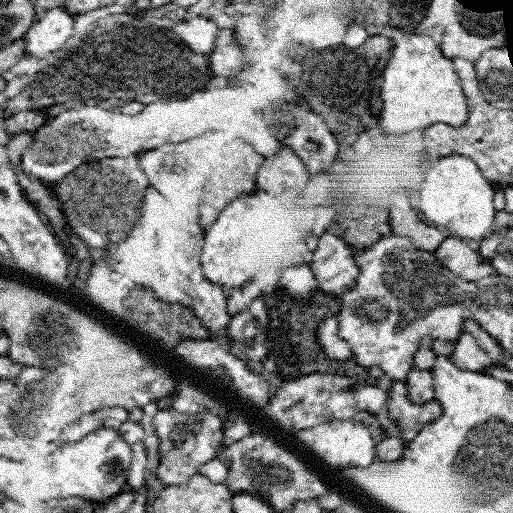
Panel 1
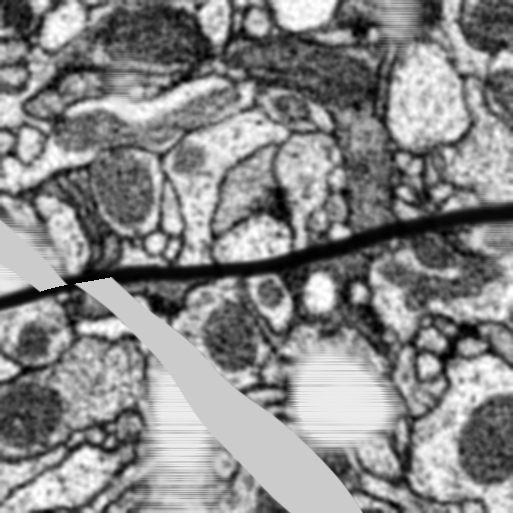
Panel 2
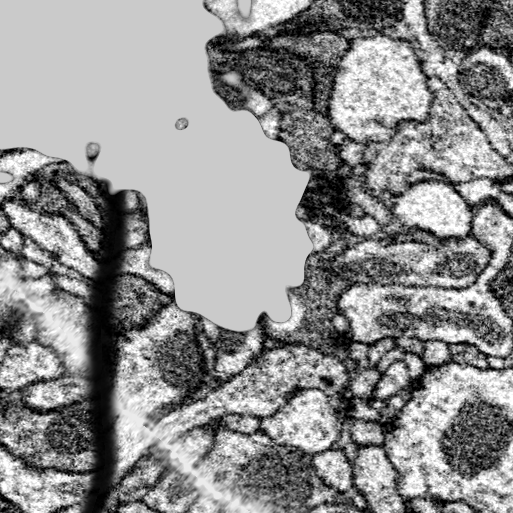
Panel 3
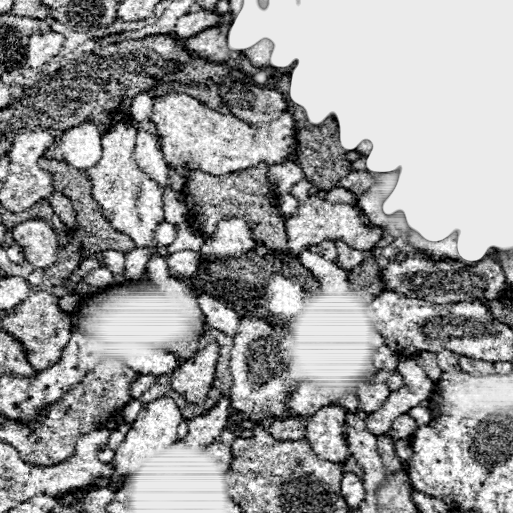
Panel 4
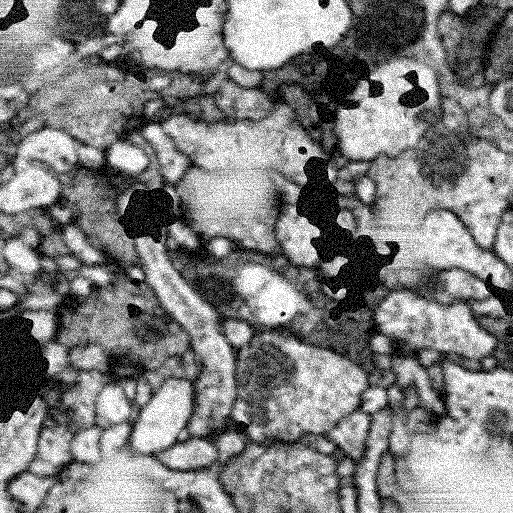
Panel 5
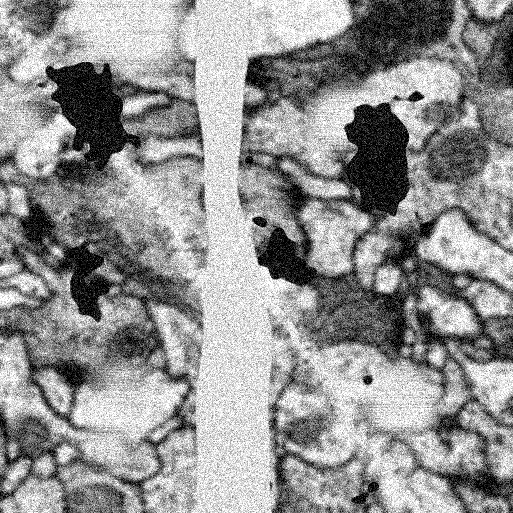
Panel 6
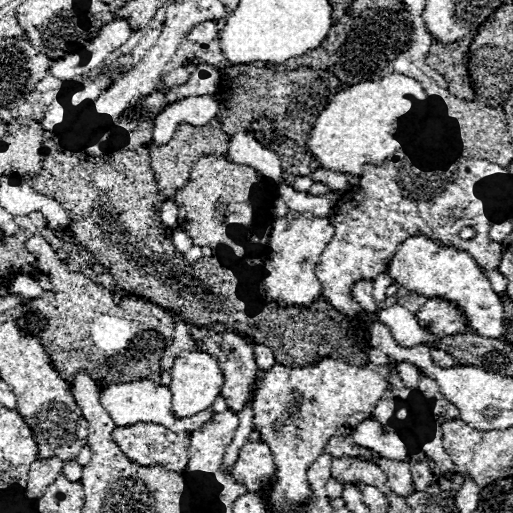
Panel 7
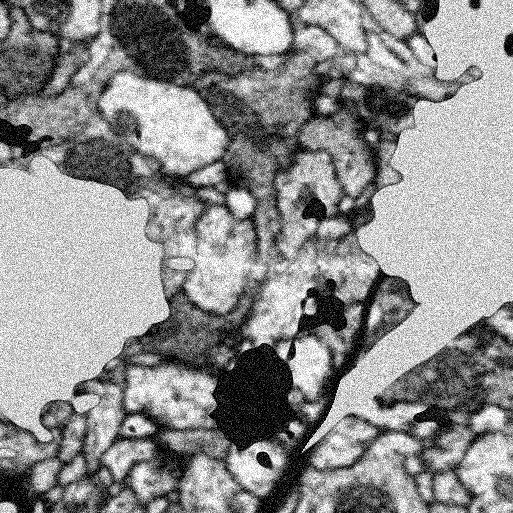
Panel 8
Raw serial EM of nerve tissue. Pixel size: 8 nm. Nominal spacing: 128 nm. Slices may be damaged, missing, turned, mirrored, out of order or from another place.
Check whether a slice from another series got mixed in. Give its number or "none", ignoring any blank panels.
none

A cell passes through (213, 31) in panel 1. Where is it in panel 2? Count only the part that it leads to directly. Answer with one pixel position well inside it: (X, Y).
(160, 122)

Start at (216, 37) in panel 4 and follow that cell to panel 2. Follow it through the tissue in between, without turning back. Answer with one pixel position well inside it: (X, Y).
(259, 22)

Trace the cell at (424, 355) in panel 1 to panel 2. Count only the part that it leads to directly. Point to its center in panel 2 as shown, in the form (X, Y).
(431, 339)

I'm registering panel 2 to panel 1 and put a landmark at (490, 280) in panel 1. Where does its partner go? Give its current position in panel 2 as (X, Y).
(494, 252)

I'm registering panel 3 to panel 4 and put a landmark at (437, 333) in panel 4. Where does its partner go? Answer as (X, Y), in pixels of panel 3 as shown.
(417, 324)

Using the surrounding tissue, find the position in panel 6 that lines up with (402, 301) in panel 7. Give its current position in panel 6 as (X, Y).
(424, 292)

